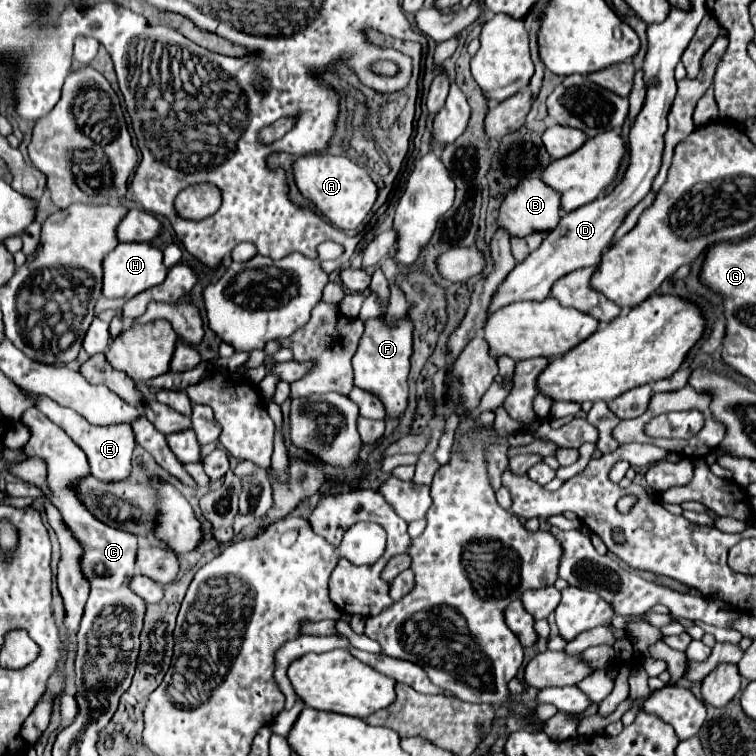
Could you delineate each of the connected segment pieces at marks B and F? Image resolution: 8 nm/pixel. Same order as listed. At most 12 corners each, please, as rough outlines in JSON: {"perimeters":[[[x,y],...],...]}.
{"perimeters":[[[539,178],[509,190],[497,228],[523,238],[557,226],[559,194]],[[365,322],[355,386],[381,398],[387,418],[407,408],[413,326]]]}

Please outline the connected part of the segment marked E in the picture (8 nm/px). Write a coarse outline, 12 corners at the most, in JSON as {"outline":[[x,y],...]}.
{"outline":[[37,396],[37,408],[85,450],[99,480],[125,480],[135,436],[129,424],[95,426]]}

